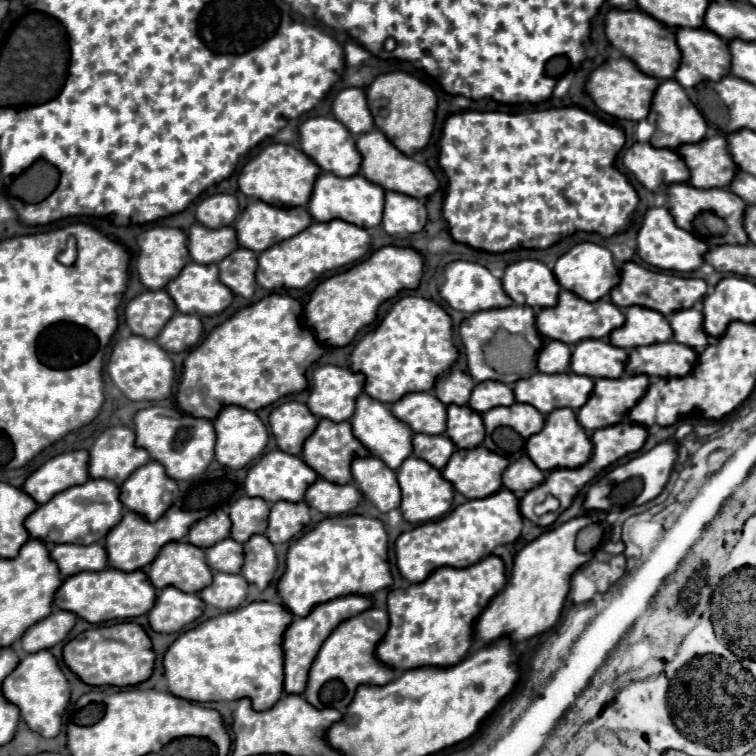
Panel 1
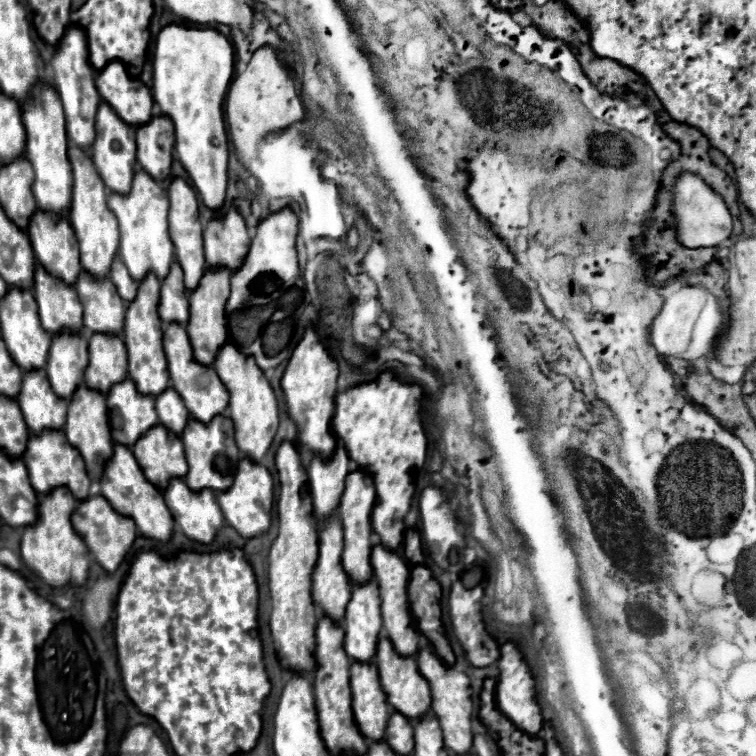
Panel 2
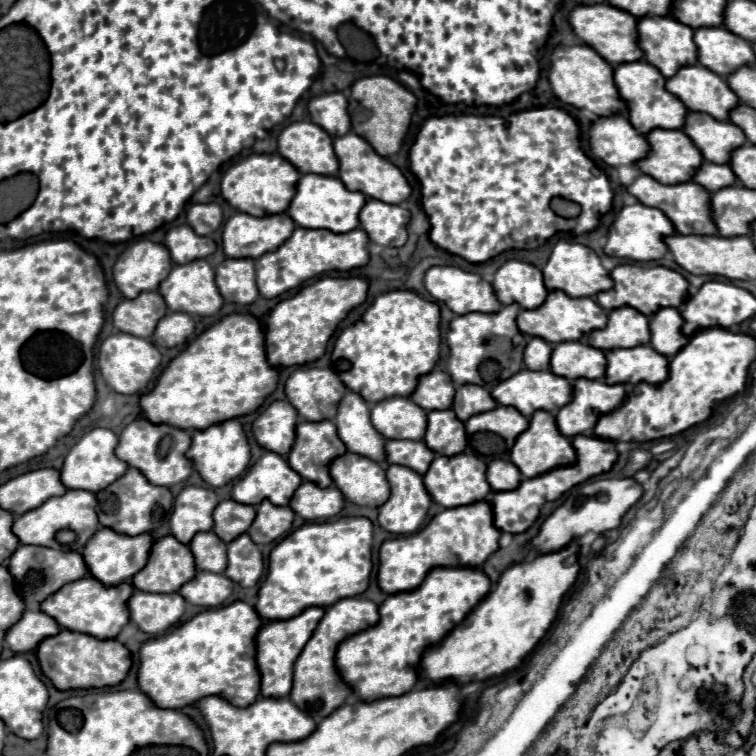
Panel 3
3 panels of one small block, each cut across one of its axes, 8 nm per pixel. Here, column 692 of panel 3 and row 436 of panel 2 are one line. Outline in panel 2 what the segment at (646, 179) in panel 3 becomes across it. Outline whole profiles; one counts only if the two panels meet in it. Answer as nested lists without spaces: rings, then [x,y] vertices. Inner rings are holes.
[[[216,416],[212,424],[196,424],[196,420],[188,420],[184,432],[182,432],[182,444],[186,452],[188,462],[188,476],[184,478],[186,486],[194,492],[200,492],[202,488],[210,488],[214,492],[224,492],[232,486],[236,466],[242,458],[236,440],[234,440],[234,424],[226,416]]]

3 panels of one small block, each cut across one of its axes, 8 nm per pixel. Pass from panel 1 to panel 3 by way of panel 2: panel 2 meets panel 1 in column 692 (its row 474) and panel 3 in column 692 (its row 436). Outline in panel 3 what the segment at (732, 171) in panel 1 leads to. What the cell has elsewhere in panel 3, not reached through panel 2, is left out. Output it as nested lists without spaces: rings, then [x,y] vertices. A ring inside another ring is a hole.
[[[652,130],[646,140],[650,142],[650,152],[638,162],[638,168],[662,184],[692,180],[704,162],[702,152],[688,140],[684,130]]]

